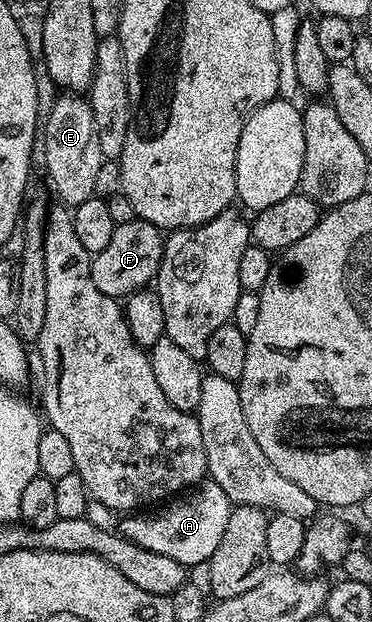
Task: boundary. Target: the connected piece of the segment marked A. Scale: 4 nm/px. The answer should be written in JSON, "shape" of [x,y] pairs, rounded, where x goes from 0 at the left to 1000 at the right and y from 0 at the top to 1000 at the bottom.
{"shape":[[[546,775],[487,801],[438,809],[422,820],[331,828],[323,855],[339,867],[366,871],[366,878],[387,878],[387,884],[409,884],[409,891],[441,891],[441,897],[452,897],[460,908],[551,907],[581,878],[591,878],[591,863],[602,859],[602,846],[613,846],[621,815],[613,794],[602,794],[591,781]]]}

